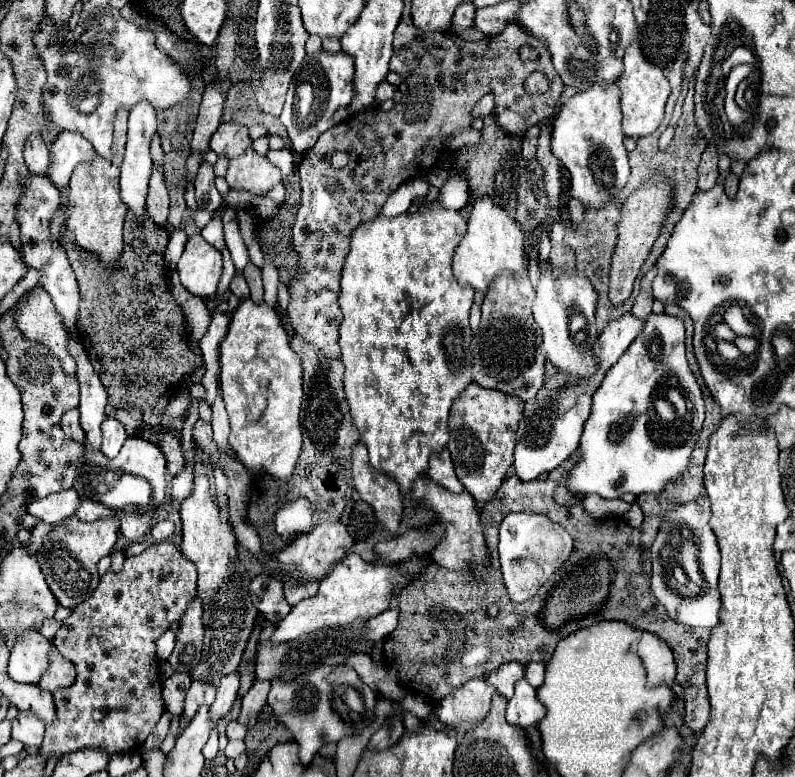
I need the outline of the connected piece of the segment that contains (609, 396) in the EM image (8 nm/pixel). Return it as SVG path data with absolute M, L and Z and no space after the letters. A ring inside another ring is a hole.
M652 314L644 322L644 332L628 346L620 360L606 372L600 388L592 396L590 418L580 440L580 462L568 476L568 490L578 496L600 494L620 498L624 492L660 494L688 466L692 448L704 422L704 400L700 386L686 362L684 322L668 314ZM668 388L676 388L686 400L684 418L666 422L656 412L656 398L666 398ZM616 434L618 440L610 436Z

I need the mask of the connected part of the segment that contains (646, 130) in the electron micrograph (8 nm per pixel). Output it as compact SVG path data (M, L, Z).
M634 40L626 54L624 54L624 74L620 76L620 80L616 82L622 96L620 96L620 104L622 104L622 128L624 128L624 134L626 136L632 136L632 138L640 138L640 136L648 136L652 134L662 118L664 118L664 104L670 96L670 84L666 80L666 76L662 74L662 68L650 64L642 52L640 52L640 46L638 46L638 40Z

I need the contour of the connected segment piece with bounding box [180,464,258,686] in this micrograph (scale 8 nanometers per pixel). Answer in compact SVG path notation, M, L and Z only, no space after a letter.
M196 464L194 492L182 502L182 554L198 568L198 594L202 598L202 622L204 622L204 650L198 666L190 670L190 676L200 682L218 686L220 678L236 672L248 636L254 628L258 610L250 602L248 584L250 578L244 576L244 566L238 560L236 538L228 522L220 520L220 510L210 496L210 480L206 468Z

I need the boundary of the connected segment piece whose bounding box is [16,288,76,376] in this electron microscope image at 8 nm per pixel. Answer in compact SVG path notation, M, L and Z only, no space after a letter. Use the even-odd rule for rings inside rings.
M34 288L30 292L18 310L16 322L26 338L50 348L68 376L76 376L76 362L68 352L68 332L64 328L64 320L60 312L56 312L56 306L44 288Z

